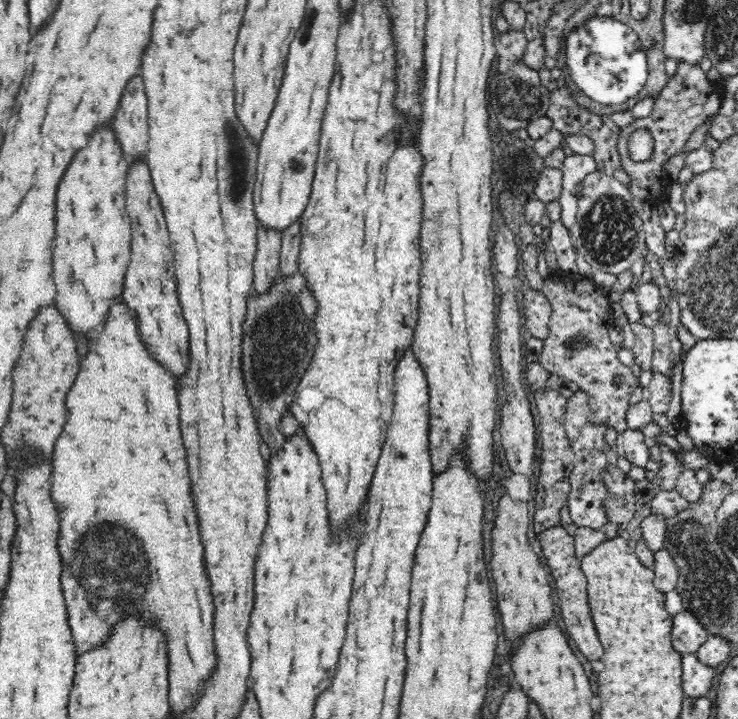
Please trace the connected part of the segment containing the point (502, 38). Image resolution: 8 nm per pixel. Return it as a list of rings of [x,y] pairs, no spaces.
[[[512,28],[495,37],[500,72],[508,71],[515,63],[523,60],[528,42],[523,31]]]

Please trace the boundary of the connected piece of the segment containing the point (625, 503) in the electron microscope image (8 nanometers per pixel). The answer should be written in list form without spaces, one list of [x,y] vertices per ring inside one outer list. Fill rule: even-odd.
[[[609,465],[602,472],[610,498],[604,502],[606,517],[618,525],[627,523],[635,515],[635,482],[616,465]]]

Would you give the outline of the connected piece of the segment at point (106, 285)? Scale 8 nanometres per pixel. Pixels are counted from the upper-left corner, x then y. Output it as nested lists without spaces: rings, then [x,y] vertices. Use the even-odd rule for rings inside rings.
[[[108,128],[108,130],[100,130],[100,132],[96,132],[96,134],[90,136],[86,148],[82,148],[82,150],[76,152],[76,158],[74,158],[74,160],[68,165],[68,168],[66,168],[66,174],[64,174],[64,178],[60,180],[60,185],[56,192],[55,243],[53,244],[54,254],[52,254],[52,264],[54,264],[54,272],[52,273],[57,292],[54,303],[55,307],[59,308],[64,320],[67,321],[70,330],[72,330],[73,333],[82,332],[88,340],[92,338],[92,335],[90,334],[104,324],[104,320],[106,320],[106,316],[108,316],[108,308],[110,308],[110,304],[114,302],[114,298],[116,296],[123,296],[124,276],[128,264],[130,264],[130,248],[132,242],[132,225],[125,203],[125,185],[128,176],[128,168],[129,161],[125,158],[122,147],[117,143],[115,132],[112,132],[112,128]]]

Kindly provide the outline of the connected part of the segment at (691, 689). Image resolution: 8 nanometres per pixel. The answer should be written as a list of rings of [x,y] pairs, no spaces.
[[[688,653],[688,656],[682,656],[682,688],[686,696],[700,698],[706,696],[712,686],[712,678],[716,668],[706,667],[698,660],[695,654]]]

